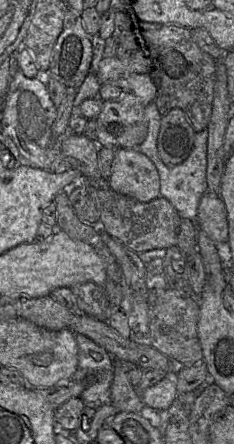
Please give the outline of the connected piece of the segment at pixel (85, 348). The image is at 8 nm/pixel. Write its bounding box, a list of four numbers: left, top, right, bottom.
[75,333,112,406]

